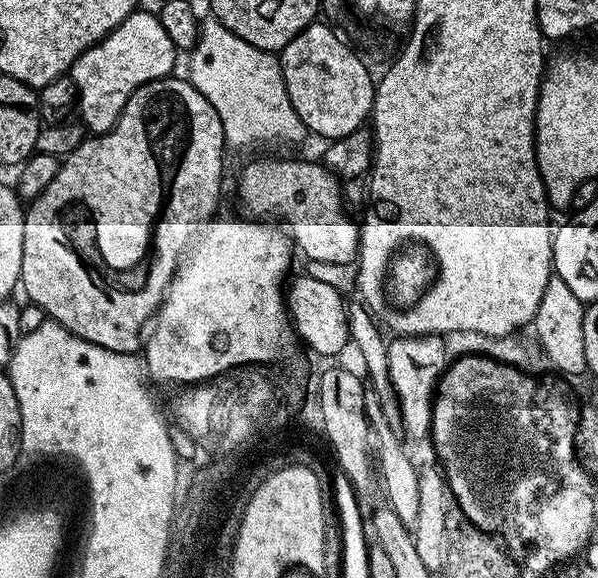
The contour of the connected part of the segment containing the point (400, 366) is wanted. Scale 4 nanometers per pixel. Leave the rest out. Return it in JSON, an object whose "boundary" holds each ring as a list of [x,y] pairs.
{"boundary":[[[405,335],[395,337],[387,343],[389,377],[399,399],[403,426],[408,432],[426,432],[431,425],[431,408],[439,376],[448,366],[443,339],[438,335]]]}

